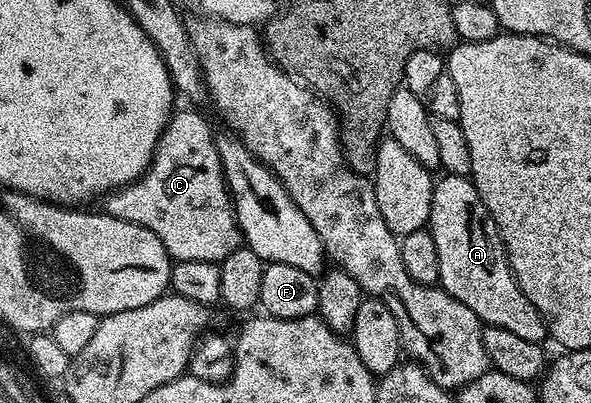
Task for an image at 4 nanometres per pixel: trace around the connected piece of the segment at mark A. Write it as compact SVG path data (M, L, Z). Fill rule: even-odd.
M446 173L442 175L442 178L439 176L435 180L428 228L432 239L436 239L436 251L440 254L438 285L445 293L452 295L452 299L460 299L460 303L464 303L464 307L468 307L468 311L472 311L478 316L483 326L504 327L504 331L512 331L515 335L520 335L520 339L529 341L542 343L547 340L546 320L536 311L536 307L532 307L532 303L526 298L524 291L520 291L514 273L510 270L510 264L506 258L506 248L502 237L498 234L494 216L480 199L480 195L469 177Z

